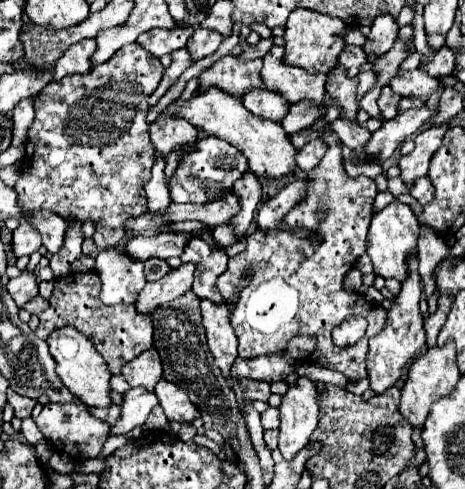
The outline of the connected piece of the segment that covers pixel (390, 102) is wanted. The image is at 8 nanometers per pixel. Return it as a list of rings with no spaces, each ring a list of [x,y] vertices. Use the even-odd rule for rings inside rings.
[[[385,85],[381,89],[381,95],[379,95],[379,109],[383,111],[383,117],[385,119],[393,119],[397,115],[397,103],[399,103],[399,95],[391,91],[389,85]]]

